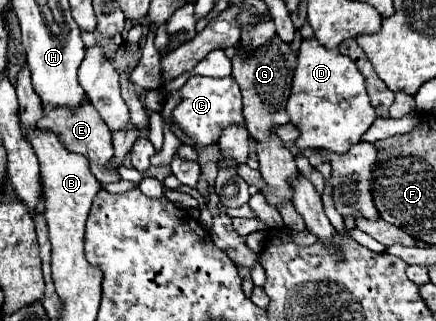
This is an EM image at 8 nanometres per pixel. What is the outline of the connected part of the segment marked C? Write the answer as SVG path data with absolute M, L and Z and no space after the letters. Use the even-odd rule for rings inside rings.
M191 75L187 83L179 89L179 95L181 101L173 109L171 117L183 129L183 133L193 141L193 145L207 147L211 143L217 143L223 129L227 129L229 125L245 127L245 119L241 113L241 93L233 77L213 79L213 77Z

